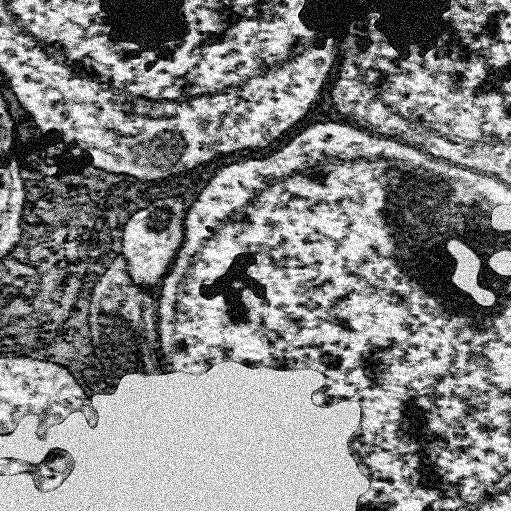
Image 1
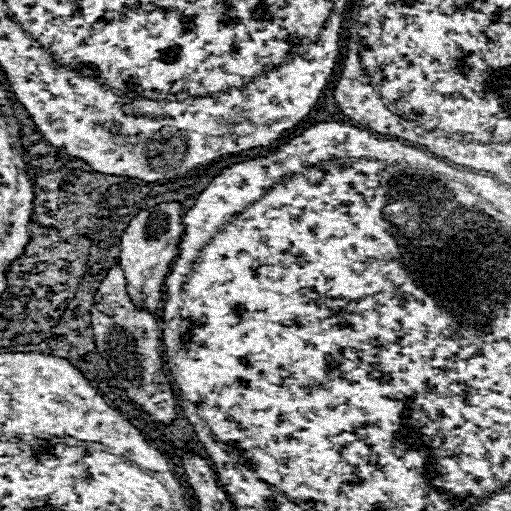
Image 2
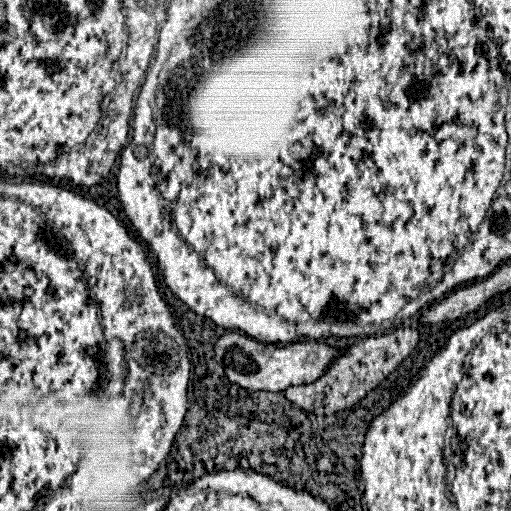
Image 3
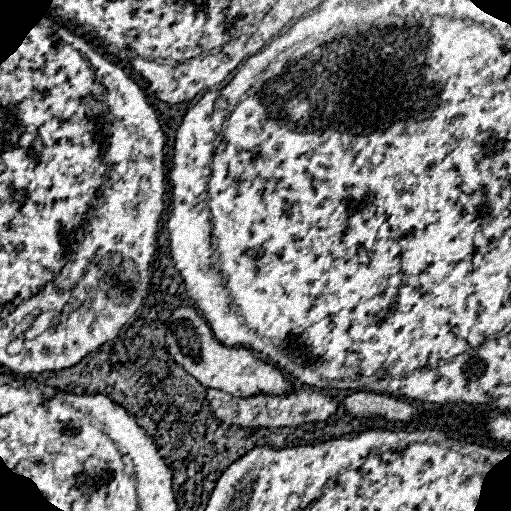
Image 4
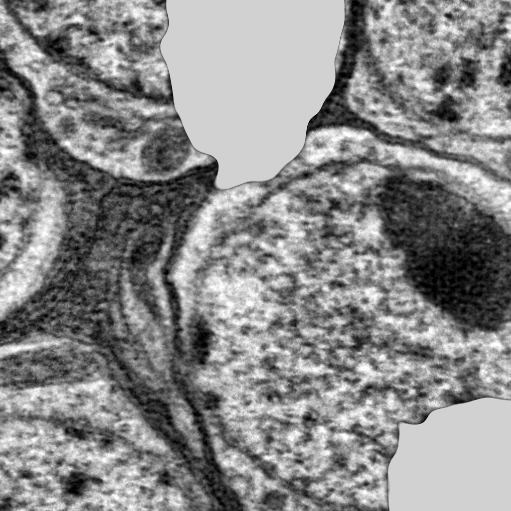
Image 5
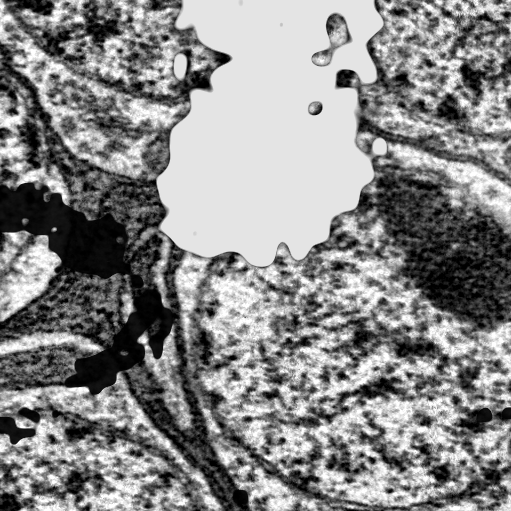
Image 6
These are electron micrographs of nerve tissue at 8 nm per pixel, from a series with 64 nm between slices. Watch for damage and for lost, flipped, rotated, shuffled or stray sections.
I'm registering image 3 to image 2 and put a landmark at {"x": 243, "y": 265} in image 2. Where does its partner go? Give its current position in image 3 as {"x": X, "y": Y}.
{"x": 266, "y": 267}

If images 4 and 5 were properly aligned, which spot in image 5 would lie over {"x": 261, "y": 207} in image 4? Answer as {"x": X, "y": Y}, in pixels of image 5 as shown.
{"x": 300, "y": 235}

